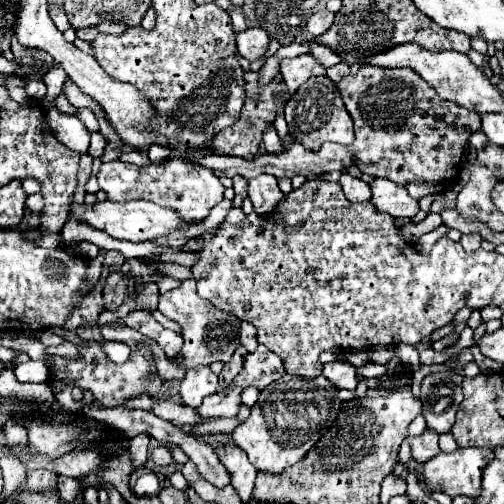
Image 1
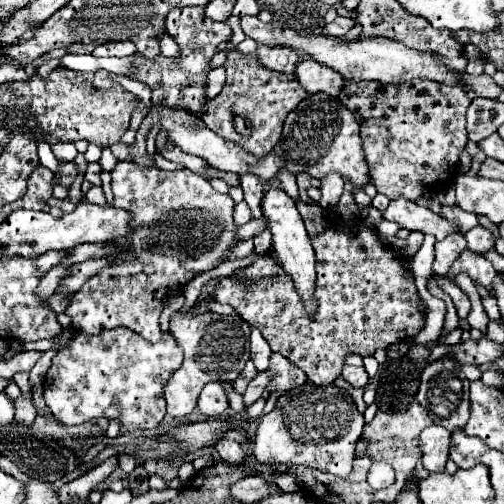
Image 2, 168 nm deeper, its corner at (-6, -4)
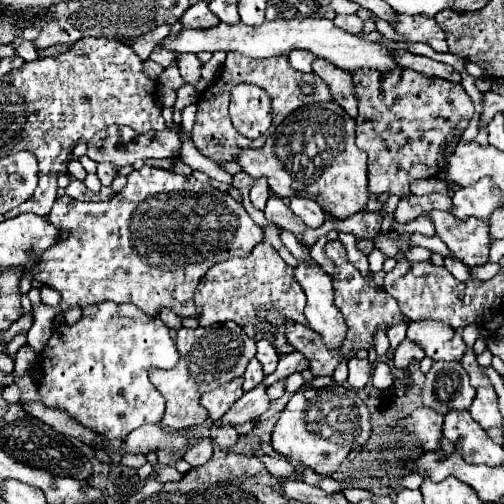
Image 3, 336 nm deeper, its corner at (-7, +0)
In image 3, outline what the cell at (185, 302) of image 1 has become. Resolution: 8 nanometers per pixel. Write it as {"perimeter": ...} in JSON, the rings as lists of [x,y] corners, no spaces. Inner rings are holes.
{"perimeter":[[[231,322],[213,324],[213,326],[197,326],[197,328],[177,328],[177,348],[181,352],[181,360],[171,370],[151,370],[149,378],[153,386],[163,394],[167,400],[163,426],[171,430],[183,430],[191,426],[199,426],[209,416],[205,408],[199,404],[199,394],[213,390],[237,376],[243,376],[247,362],[255,356],[255,342],[245,334],[245,330]]]}

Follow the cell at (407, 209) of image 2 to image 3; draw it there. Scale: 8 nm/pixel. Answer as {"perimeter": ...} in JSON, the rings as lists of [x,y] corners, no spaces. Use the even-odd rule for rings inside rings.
{"perimeter":[[[431,210],[427,212],[437,228],[437,236],[447,244],[447,248],[469,268],[483,266],[489,256],[489,222],[479,218],[467,218],[459,222],[453,214]]]}

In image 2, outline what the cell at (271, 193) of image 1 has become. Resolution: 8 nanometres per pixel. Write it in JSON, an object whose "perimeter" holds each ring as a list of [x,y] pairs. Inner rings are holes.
{"perimeter":[[[272,188],[264,194],[264,202],[262,202],[262,210],[264,216],[270,222],[270,232],[272,232],[272,248],[274,254],[278,258],[278,262],[282,264],[282,268],[286,270],[286,274],[290,274],[290,278],[294,278],[296,290],[300,294],[300,298],[304,300],[304,306],[310,314],[316,314],[316,302],[314,302],[314,282],[316,282],[316,256],[314,256],[314,248],[310,242],[310,236],[306,234],[304,228],[304,220],[296,210],[294,200],[280,188]]]}

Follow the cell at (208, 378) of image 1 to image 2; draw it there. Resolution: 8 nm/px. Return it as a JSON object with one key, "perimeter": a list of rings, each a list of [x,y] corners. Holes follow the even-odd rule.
{"perimeter":[[[210,382],[200,392],[198,410],[208,418],[218,418],[228,410],[228,396],[224,392],[224,384]]]}

